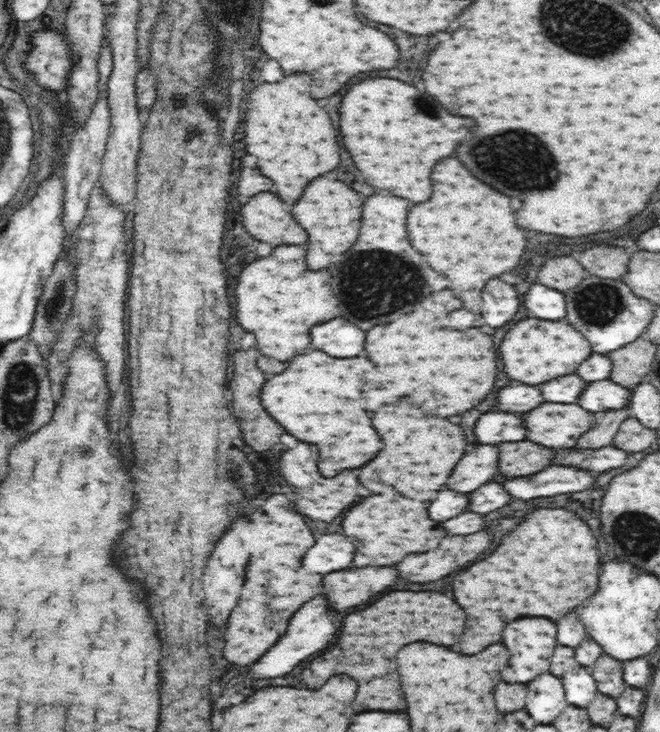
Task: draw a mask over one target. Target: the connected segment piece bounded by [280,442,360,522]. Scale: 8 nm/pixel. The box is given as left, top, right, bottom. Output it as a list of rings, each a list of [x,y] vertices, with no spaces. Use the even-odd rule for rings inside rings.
[[[298,442],[296,448],[292,448],[280,456],[280,474],[288,484],[298,488],[298,500],[294,506],[294,508],[298,508],[298,512],[306,514],[310,520],[332,522],[336,516],[340,516],[344,510],[348,510],[356,502],[360,482],[350,470],[340,472],[334,478],[324,478],[318,474],[316,464],[318,464],[318,448],[314,448],[312,444]]]

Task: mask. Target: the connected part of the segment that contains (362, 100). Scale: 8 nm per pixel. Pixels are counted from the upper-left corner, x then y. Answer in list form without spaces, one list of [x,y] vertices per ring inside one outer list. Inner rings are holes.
[[[368,78],[358,84],[354,84],[342,98],[340,104],[340,134],[342,140],[356,164],[356,168],[362,172],[366,182],[374,188],[392,188],[396,196],[412,200],[416,204],[426,202],[432,194],[432,184],[430,184],[430,174],[432,166],[440,160],[446,158],[454,152],[454,148],[462,140],[470,140],[472,132],[468,130],[468,124],[472,120],[452,116],[442,108],[432,96],[426,92],[418,92],[414,86],[394,80],[394,78]]]

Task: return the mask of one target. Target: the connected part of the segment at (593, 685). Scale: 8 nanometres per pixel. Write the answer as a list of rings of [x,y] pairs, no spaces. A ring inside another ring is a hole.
[[[584,666],[566,672],[562,676],[562,682],[566,690],[566,700],[570,705],[586,708],[598,693],[596,679],[592,676],[590,668],[586,670]]]

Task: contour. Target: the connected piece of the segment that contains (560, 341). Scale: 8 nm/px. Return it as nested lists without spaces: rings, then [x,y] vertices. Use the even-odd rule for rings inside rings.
[[[526,318],[524,322],[518,322],[508,330],[500,344],[500,356],[506,374],[512,380],[524,384],[542,384],[552,378],[572,374],[576,372],[578,364],[586,360],[590,354],[592,354],[590,342],[580,332],[576,332],[570,324],[552,320]]]

